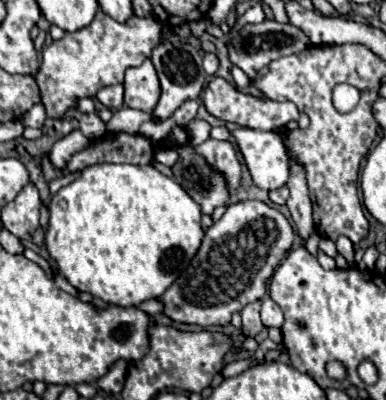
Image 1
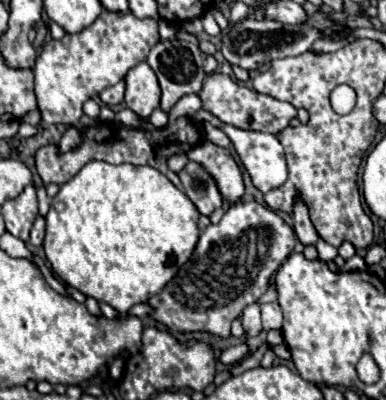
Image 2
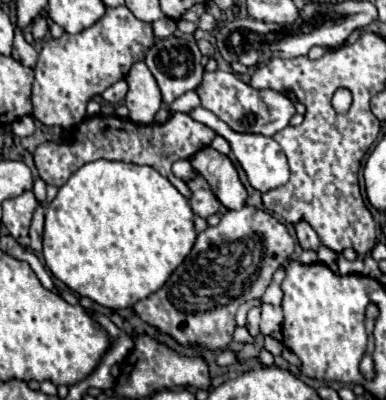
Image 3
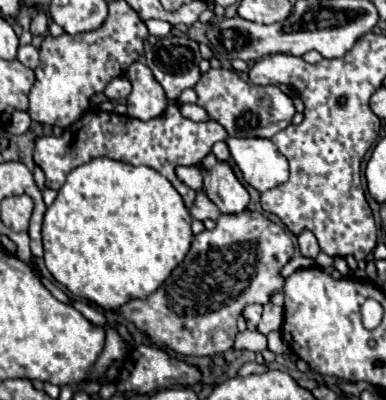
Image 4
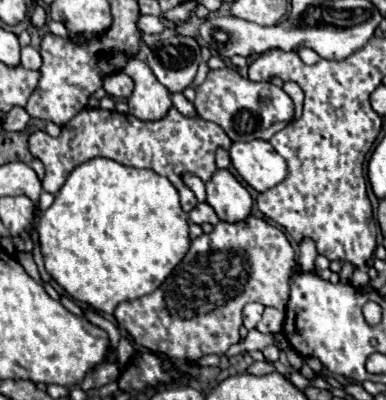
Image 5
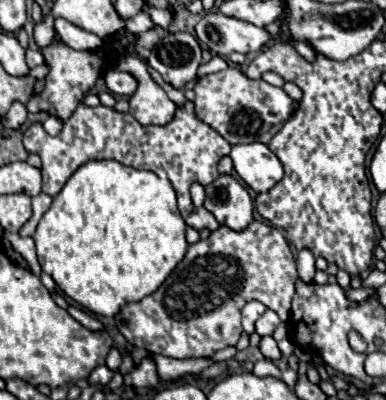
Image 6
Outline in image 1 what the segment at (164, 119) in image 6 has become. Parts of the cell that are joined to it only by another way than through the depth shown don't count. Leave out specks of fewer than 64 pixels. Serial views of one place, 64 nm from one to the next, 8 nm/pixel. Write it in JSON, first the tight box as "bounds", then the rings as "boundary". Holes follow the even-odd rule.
{"bounds":[124,58,160,112],"boundary":[[[150,58],[138,68],[128,68],[124,80],[124,102],[142,112],[152,112],[160,98],[160,82]]]}

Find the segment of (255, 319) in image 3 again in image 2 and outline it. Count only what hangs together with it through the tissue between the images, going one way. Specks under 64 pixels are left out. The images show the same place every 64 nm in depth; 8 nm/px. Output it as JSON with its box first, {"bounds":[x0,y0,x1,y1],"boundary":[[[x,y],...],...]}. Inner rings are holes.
{"bounds":[242,304,262,336],"boundary":[[[250,304],[250,306],[244,308],[242,326],[244,326],[246,336],[258,336],[262,332],[262,324],[260,324],[260,304]]]}

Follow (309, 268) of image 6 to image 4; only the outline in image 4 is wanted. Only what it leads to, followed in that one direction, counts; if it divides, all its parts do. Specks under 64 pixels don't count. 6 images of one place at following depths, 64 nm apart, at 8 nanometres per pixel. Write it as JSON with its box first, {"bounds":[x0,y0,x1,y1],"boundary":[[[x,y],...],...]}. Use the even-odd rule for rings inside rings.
{"bounds":[298,230,320,258],"boundary":[[[304,230],[298,234],[298,246],[300,246],[300,252],[304,256],[310,256],[310,258],[316,258],[318,252],[320,252],[320,246],[318,246],[318,240],[312,232]]]}

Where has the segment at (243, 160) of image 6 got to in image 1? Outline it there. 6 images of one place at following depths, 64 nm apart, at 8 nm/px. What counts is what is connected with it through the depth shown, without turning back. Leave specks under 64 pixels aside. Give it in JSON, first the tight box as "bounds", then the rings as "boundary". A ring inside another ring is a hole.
{"bounds":[232,128,288,190],"boundary":[[[240,128],[232,132],[252,180],[262,190],[282,188],[288,180],[288,158],[284,144],[276,132],[262,132],[252,128]]]}

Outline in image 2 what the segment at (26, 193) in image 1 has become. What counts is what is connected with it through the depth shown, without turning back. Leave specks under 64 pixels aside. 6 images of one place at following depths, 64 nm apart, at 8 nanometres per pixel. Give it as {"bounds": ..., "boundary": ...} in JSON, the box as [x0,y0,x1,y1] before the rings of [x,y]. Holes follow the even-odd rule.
{"bounds":[2,184,38,242],"boundary":[[[30,184],[22,190],[22,194],[14,200],[8,200],[2,206],[2,216],[6,222],[6,230],[28,242],[30,228],[38,216],[38,200],[36,200],[36,188]]]}

